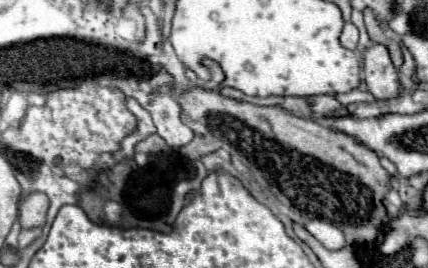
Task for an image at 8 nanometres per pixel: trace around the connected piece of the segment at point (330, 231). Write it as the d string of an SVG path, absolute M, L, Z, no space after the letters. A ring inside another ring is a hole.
M313 219L307 223L307 231L329 251L339 251L345 245L345 237L343 231L335 225L329 225L321 219Z

